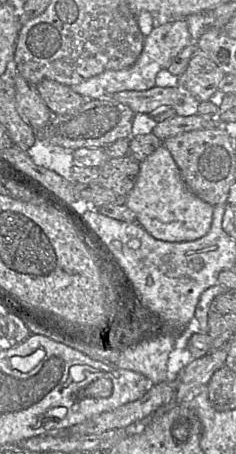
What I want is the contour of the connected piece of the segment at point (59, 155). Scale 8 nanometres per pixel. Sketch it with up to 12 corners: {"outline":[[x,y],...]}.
{"outline":[[36,140],[27,154],[36,165],[72,181],[72,151]]}

